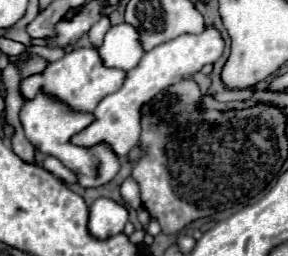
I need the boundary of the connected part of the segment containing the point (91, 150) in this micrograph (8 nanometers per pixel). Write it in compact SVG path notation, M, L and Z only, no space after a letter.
M38 91L38 95L34 99L24 99L24 105L20 109L20 123L26 133L26 139L44 155L54 155L56 159L60 159L62 165L68 167L78 177L78 185L82 185L82 187L100 187L100 185L112 181L120 169L120 159L112 151L110 145L98 143L92 147L78 147L70 141L72 135L86 129L92 121L94 121L92 113L74 111L66 103L58 101L56 97L44 93L44 91Z

